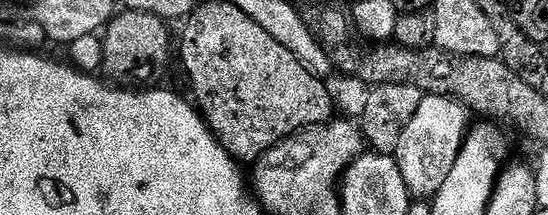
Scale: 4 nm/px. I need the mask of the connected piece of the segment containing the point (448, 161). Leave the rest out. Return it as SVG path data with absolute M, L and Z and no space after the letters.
M424 96L418 111L414 111L414 119L406 123L406 131L402 131L402 139L398 139L398 147L394 154L402 171L402 179L406 179L406 187L413 198L431 199L438 191L442 191L442 183L446 183L446 175L450 175L451 169L454 168L460 148L464 145L464 138L470 132L468 117L470 118L469 110L457 101L451 101L449 97Z

